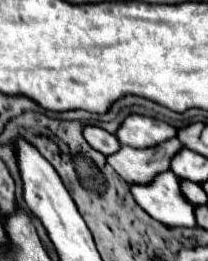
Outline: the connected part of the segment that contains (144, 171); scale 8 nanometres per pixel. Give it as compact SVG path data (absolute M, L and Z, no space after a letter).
M176 137L146 149L122 145L108 157L108 163L126 183L150 183L154 175L170 169L170 159L178 149L182 149L182 143Z

